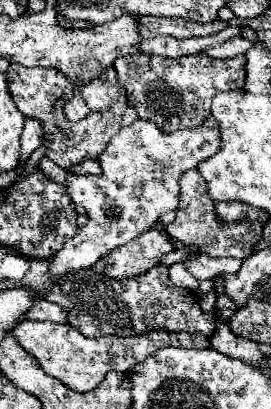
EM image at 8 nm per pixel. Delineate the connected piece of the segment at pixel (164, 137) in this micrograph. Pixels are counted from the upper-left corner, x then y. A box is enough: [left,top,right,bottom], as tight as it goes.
[39,114,221,278]

